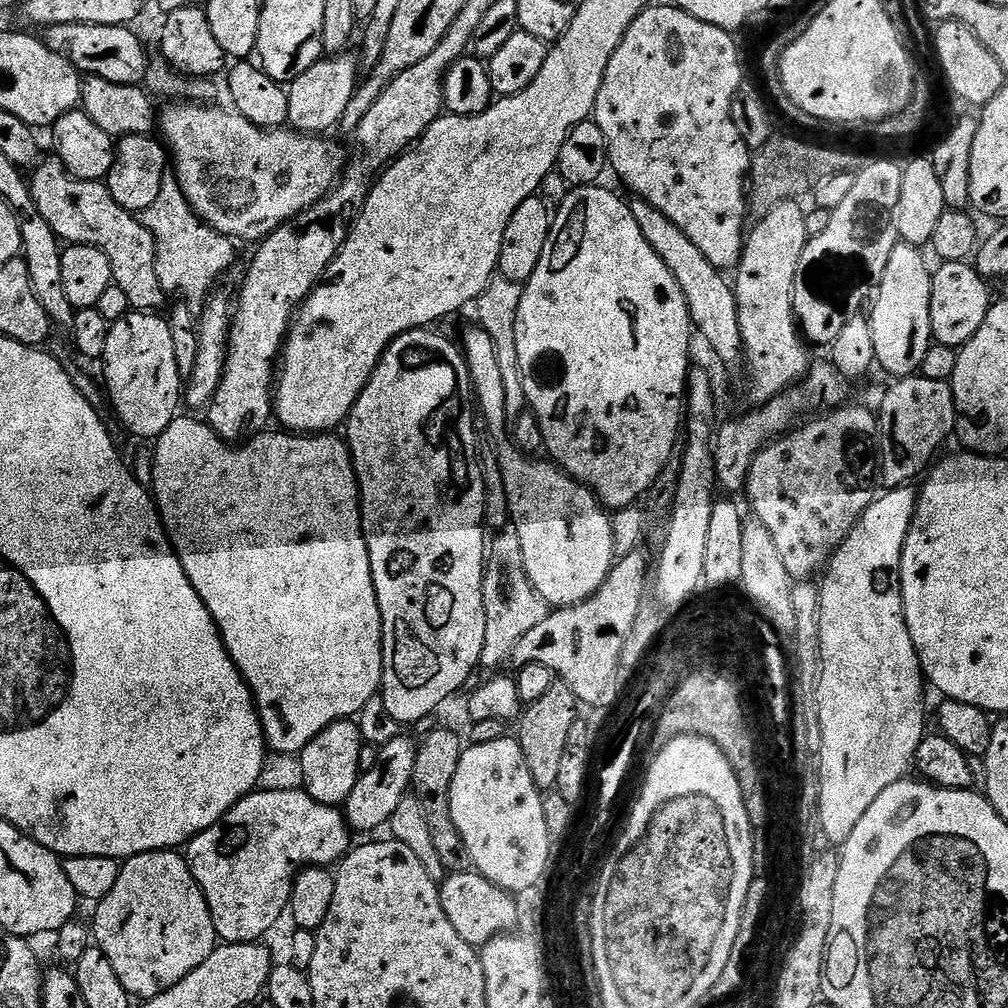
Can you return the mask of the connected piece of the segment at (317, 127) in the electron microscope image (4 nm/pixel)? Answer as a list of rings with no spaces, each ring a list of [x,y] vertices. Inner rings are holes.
[[[353,55],[322,58],[288,86],[288,105],[290,106],[288,124],[295,131],[303,132],[304,135],[320,136],[327,133],[324,132],[326,130],[335,129],[342,114],[346,112],[346,107],[353,100],[353,94],[360,80],[358,70],[360,71],[360,64]]]

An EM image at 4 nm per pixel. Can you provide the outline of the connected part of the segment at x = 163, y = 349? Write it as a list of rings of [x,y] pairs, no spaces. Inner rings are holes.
[[[128,311],[109,327],[102,361],[102,384],[107,399],[112,399],[115,419],[129,433],[132,431],[148,442],[161,436],[182,408],[182,377],[178,358],[174,358],[172,325],[162,317],[154,312]]]

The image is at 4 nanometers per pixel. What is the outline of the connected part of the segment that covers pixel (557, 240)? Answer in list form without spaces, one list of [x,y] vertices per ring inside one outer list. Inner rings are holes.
[[[576,186],[571,189],[572,192],[560,204],[560,209],[555,209],[552,216],[552,229],[548,235],[546,242],[546,250],[542,250],[542,258],[538,258],[538,270],[534,270],[534,274],[530,274],[527,284],[523,285],[524,293],[522,294],[522,302],[518,302],[518,318],[514,326],[514,342],[518,342],[518,366],[522,374],[522,386],[524,387],[524,399],[527,407],[533,416],[538,418],[538,426],[542,426],[542,438],[544,439],[544,452],[549,456],[551,463],[561,468],[567,476],[573,476],[580,484],[588,485],[588,488],[600,503],[609,510],[619,510],[621,508],[630,508],[637,503],[639,496],[647,497],[651,493],[652,485],[656,483],[658,474],[662,474],[662,470],[666,466],[666,462],[670,458],[671,451],[674,450],[674,444],[677,437],[682,432],[682,417],[686,412],[686,389],[688,386],[688,374],[690,371],[690,363],[688,359],[692,356],[692,336],[694,337],[694,325],[690,318],[690,310],[686,304],[686,294],[682,294],[682,286],[678,286],[678,282],[674,278],[674,274],[670,274],[670,270],[666,270],[666,262],[662,262],[662,258],[658,258],[658,254],[654,250],[654,246],[650,246],[650,242],[646,242],[646,237],[642,234],[642,229],[638,227],[638,222],[634,222],[634,214],[628,209],[628,200],[622,198],[619,200],[614,193],[608,188],[600,188],[601,186]]]

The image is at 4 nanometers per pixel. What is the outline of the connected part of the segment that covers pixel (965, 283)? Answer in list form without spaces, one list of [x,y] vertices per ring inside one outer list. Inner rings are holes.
[[[968,262],[941,263],[932,274],[930,326],[935,343],[957,350],[971,342],[983,324],[990,307],[988,288],[983,276]]]

